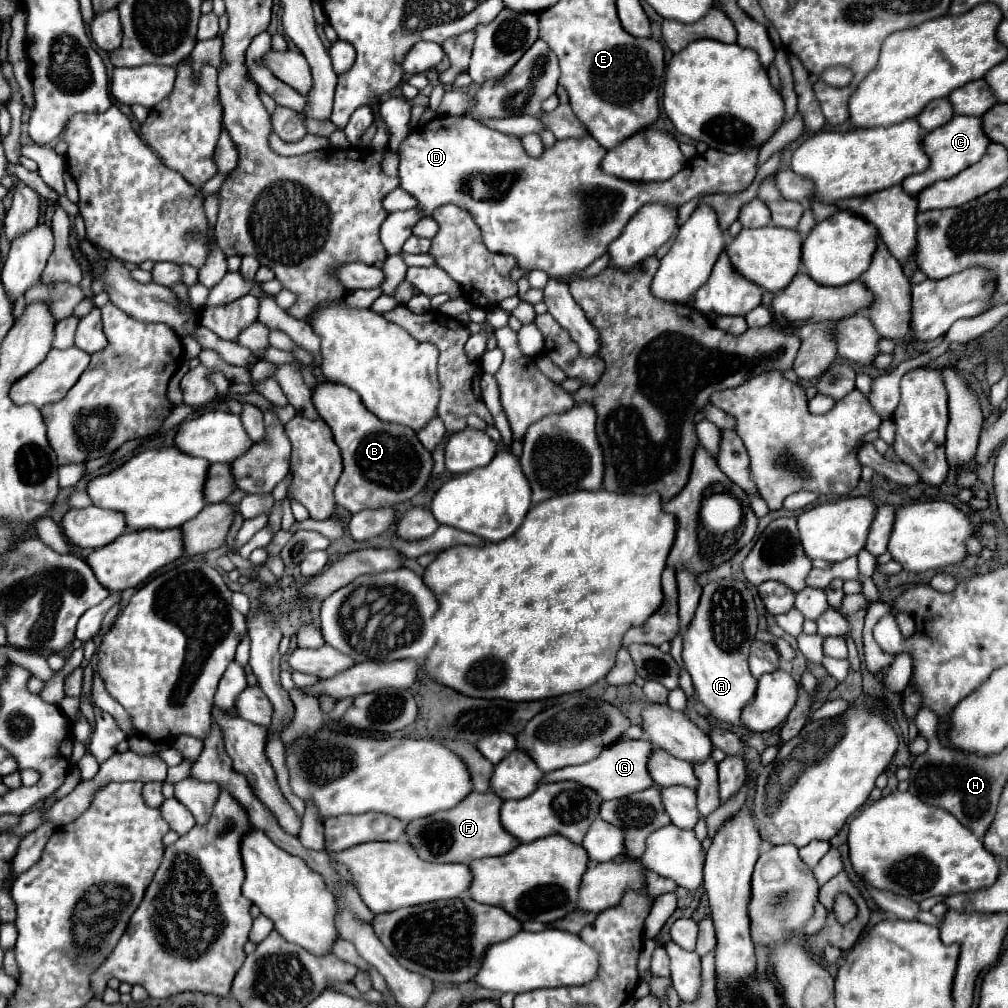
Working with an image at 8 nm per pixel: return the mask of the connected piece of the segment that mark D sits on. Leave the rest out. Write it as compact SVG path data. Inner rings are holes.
M438 114L438 118L430 120L424 126L418 126L406 140L402 140L398 154L400 188L414 196L418 206L410 212L392 212L382 222L380 240L388 254L398 254L402 250L402 244L412 236L412 228L418 220L432 216L438 206L452 202L472 214L474 222L482 230L482 240L490 252L510 254L522 268L540 268L550 278L568 276L572 272L584 270L594 260L598 260L606 252L608 244L622 234L628 220L644 204L664 204L670 208L680 208L700 194L738 194L754 182L758 164L758 148L748 148L734 154L710 148L706 150L706 154L688 160L682 172L678 172L678 176L674 176L672 180L666 180L662 184L628 184L626 180L614 180L614 176L606 176L600 170L604 148L592 136L558 140L552 148L546 148L542 156L532 158L522 148L520 138L496 132L480 122L474 122L468 116L448 114Z

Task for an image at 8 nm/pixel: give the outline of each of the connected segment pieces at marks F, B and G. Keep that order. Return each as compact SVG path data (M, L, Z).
M472 792L452 810L436 812L426 818L418 818L408 822L406 826L406 842L414 846L418 856L434 862L450 862L450 860L478 860L486 856L504 856L512 852L520 842L508 834L500 822L500 806L502 798L494 792L478 794Z
M318 384L312 400L342 452L344 470L334 488L334 498L340 506L348 508L352 514L368 508L394 506L414 498L428 484L434 460L412 428L378 420L364 408L354 390L340 384Z
M620 738L612 746L604 748L598 758L594 758L586 764L580 764L580 766L566 766L562 770L550 772L550 774L544 776L542 782L578 780L580 784L586 784L586 786L594 788L602 796L602 800L624 798L624 796L630 796L634 792L640 792L640 790L646 790L646 788L654 786L654 780L650 778L650 772L648 772L648 758L650 758L652 750L654 750L654 744L650 744L648 740Z

